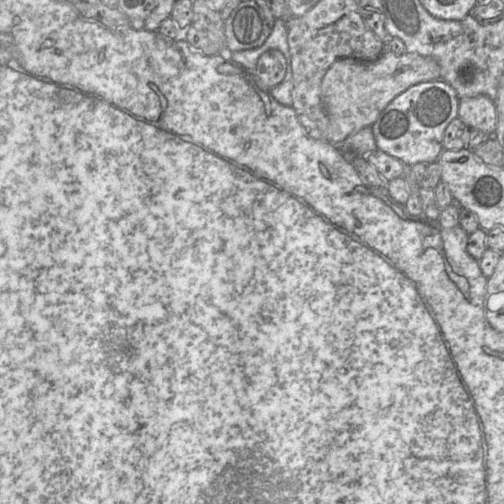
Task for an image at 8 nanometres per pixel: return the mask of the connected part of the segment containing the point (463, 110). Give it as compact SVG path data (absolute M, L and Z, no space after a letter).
M486 95L459 99L458 117L469 127L493 136L497 112L494 101Z

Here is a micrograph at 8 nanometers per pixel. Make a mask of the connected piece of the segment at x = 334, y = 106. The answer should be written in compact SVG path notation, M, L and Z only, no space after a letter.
M384 51L374 61L350 57L337 59L326 71L320 86L321 99L329 118L327 141L340 144L348 136L371 126L385 107L409 87L441 78L439 64L431 57Z

